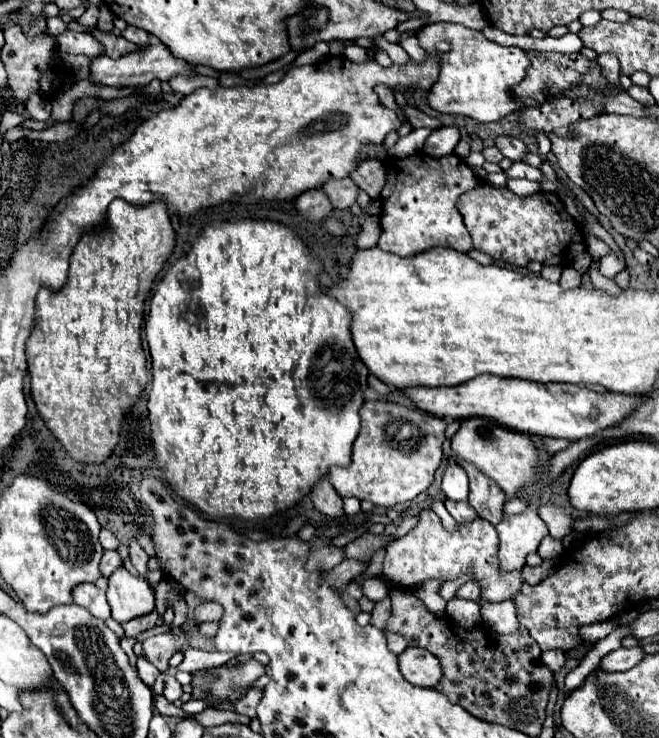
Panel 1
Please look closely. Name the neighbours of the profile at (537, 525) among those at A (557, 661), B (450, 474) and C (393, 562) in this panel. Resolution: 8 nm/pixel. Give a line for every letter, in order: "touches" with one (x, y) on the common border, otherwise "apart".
A: apart
B: apart
C: touches (498, 557)

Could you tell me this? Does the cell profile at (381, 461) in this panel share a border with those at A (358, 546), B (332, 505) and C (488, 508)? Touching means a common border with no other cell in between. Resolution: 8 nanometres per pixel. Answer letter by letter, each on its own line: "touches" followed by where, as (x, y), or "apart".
A: apart
B: touches (334, 487)
C: touches (442, 445)

